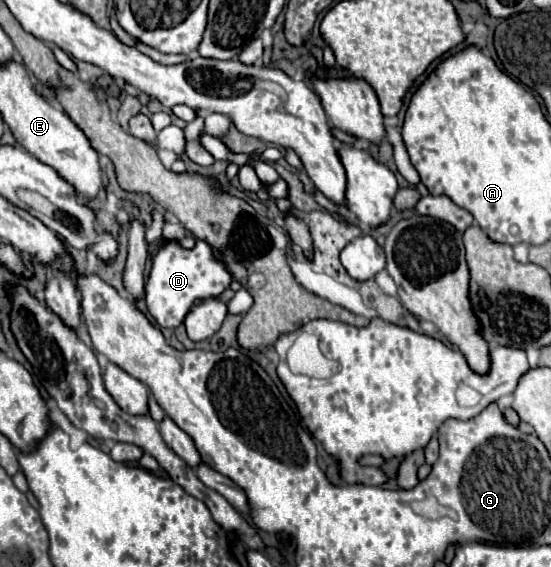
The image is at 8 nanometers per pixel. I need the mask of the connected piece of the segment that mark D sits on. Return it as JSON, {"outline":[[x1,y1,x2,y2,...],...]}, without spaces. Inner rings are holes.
{"outline":[[162,241,152,259,152,269,146,281,146,305,160,327,178,327,182,325,196,299,220,295,224,289,230,287,230,281,232,275,212,255,208,243,198,241,196,247,188,251,180,247,178,241]]}

